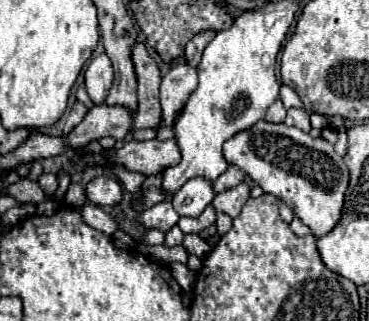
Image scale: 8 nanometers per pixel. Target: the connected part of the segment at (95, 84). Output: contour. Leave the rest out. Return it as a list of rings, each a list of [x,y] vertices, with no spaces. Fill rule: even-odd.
[[[101,53],[89,61],[89,67],[85,71],[85,87],[95,105],[103,105],[107,91],[111,89],[113,83],[113,67],[111,59]]]

